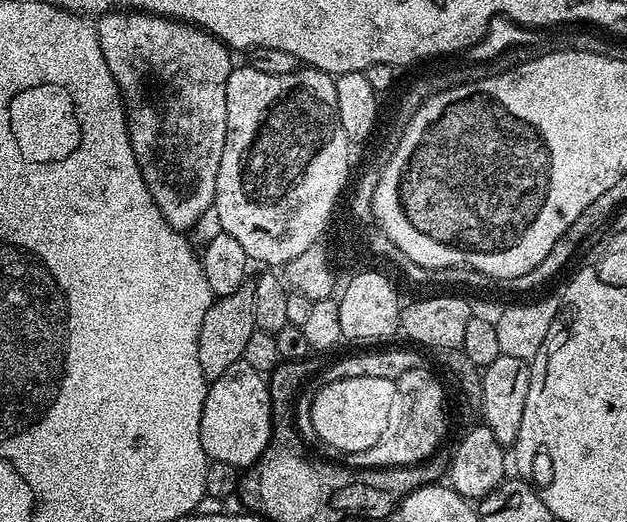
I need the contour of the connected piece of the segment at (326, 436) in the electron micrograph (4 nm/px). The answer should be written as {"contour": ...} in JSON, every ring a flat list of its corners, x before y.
{"contour":[[346,377,339,382,329,383,321,387,315,394,312,403,312,425,315,436,321,442,339,449,340,454,365,451,381,439,385,431,385,423,389,423,389,407,393,407,395,383,389,377]]}

